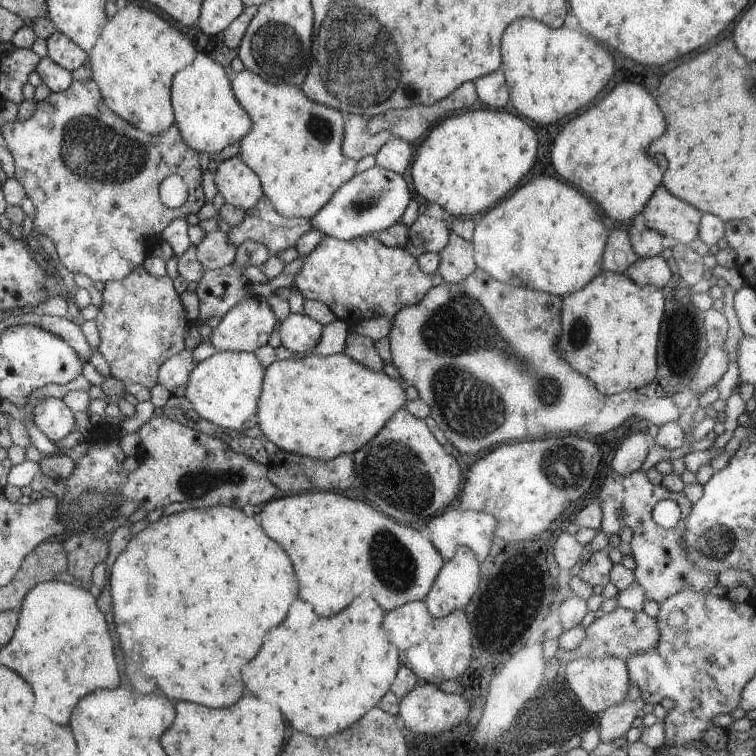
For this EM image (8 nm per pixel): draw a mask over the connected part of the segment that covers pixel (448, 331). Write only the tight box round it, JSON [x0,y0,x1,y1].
[388,268,680,454]

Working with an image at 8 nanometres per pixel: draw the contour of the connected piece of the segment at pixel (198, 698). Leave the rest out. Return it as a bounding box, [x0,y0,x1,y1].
[108,505,298,708]

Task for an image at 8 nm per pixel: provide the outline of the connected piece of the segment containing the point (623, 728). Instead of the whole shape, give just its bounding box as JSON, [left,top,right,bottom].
[600,697,646,742]

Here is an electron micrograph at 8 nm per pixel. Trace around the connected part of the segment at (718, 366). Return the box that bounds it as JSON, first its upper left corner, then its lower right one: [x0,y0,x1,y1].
[689,343,728,399]

